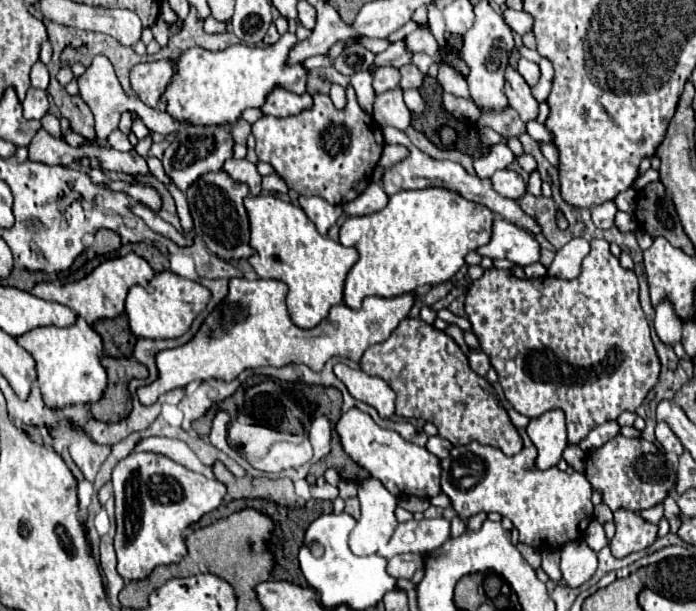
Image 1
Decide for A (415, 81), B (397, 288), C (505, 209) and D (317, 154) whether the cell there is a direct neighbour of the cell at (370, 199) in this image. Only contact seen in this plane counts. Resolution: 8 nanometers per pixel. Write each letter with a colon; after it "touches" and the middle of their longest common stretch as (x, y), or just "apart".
A: apart
B: touches (371, 212)
C: touches (383, 189)
D: touches (358, 195)

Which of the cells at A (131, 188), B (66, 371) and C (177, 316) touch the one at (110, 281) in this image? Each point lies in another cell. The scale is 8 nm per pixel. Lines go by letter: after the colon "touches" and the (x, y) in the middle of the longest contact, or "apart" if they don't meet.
A: apart
B: touches (84, 320)
C: touches (135, 284)

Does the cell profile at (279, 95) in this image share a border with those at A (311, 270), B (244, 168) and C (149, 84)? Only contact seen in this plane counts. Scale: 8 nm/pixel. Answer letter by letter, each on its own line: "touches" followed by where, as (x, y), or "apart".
A: apart
B: apart
C: apart

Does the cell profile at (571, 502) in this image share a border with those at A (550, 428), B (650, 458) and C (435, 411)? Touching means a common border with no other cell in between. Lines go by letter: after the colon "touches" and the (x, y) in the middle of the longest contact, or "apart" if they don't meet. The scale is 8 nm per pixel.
A: touches (534, 461)
B: touches (588, 482)
C: touches (490, 446)

